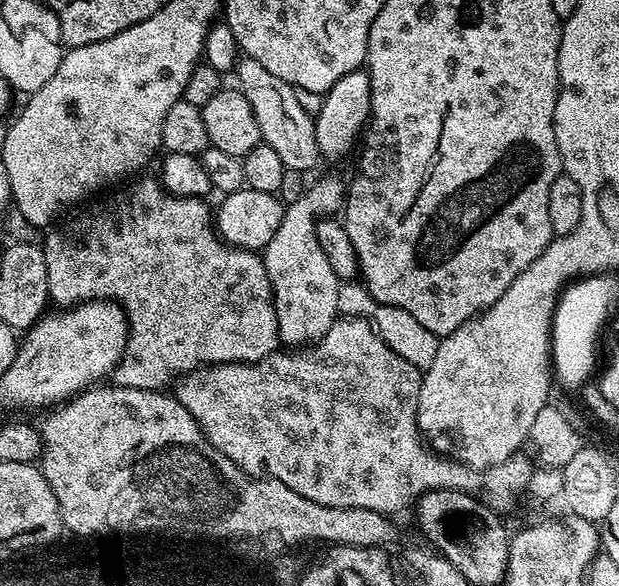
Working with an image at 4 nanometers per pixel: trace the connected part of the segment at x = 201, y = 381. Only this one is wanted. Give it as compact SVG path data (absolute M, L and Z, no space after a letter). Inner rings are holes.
M340 316L332 324L332 328L328 328L324 337L305 348L275 352L269 354L267 358L261 358L259 362L221 362L219 366L200 366L197 370L191 370L189 374L183 374L177 379L176 397L179 404L198 421L198 427L206 435L207 443L230 462L236 463L241 473L247 476L275 478L286 484L288 488L292 488L292 492L298 492L300 496L316 504L322 504L328 508L368 508L390 516L393 515L393 510L402 510L405 506L413 507L419 498L433 490L459 490L464 494L477 496L494 512L512 509L517 504L518 497L521 494L523 496L527 489L530 477L536 469L535 463L533 461L530 463L525 458L525 453L519 452L500 464L478 469L467 466L466 463L457 461L453 457L441 458L440 455L433 454L425 446L427 443L424 441L424 435L418 429L418 397L422 387L422 376L423 371L419 367L414 366L404 356L398 355L389 347L389 344L375 330L373 322L366 318Z

